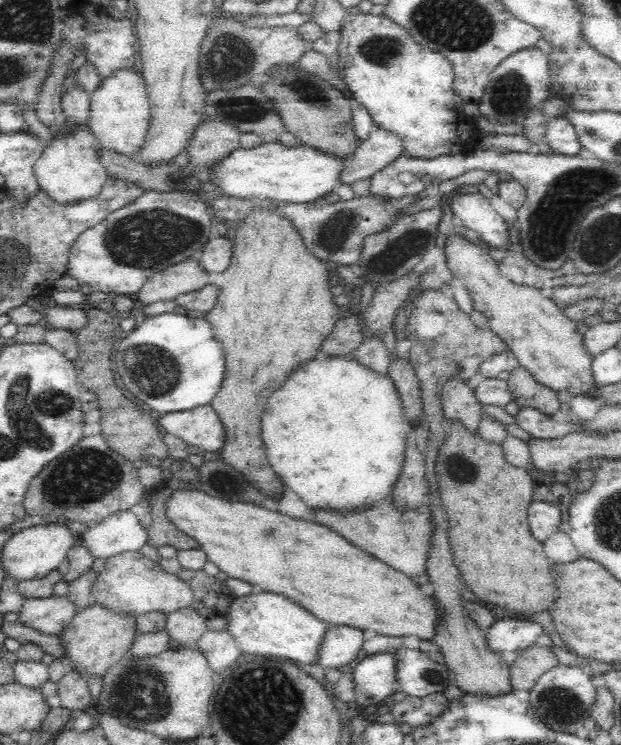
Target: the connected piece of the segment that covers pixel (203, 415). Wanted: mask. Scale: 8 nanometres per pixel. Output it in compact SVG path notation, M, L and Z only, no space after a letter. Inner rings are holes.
M210 403L192 410L159 414L156 418L165 433L206 452L220 452L226 440L222 419Z

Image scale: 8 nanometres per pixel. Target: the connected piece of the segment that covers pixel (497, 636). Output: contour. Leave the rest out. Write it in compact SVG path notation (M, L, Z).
M500 618L486 630L488 647L496 653L505 650L520 652L528 648L543 633L542 626L528 618Z

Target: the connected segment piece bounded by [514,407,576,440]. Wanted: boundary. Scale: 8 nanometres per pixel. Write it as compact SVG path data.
M520 407L514 417L516 424L522 430L532 434L534 438L542 440L560 438L576 427L576 424L568 421L557 422L552 415L546 415L532 407Z

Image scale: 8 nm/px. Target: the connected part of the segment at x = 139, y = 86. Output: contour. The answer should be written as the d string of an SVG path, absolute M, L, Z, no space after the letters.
M138 67L118 69L100 81L98 88L91 92L87 122L102 148L128 156L143 145L152 120L146 83L138 70Z

